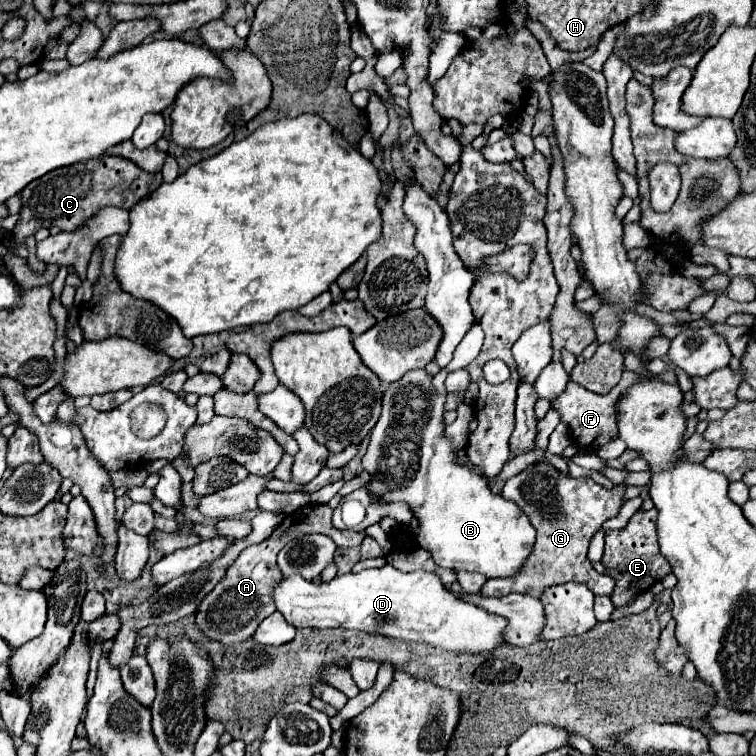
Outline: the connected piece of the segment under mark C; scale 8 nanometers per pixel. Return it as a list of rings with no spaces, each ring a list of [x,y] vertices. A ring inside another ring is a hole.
[[[106,157],[106,159],[90,159],[82,163],[74,163],[68,167],[54,169],[46,173],[40,179],[34,179],[28,183],[22,191],[22,219],[18,225],[28,225],[28,227],[14,227],[14,241],[16,249],[14,253],[20,257],[28,257],[28,249],[24,247],[24,239],[28,235],[34,235],[40,227],[32,225],[42,225],[42,227],[52,227],[56,225],[60,231],[74,231],[76,227],[84,225],[88,219],[92,219],[102,207],[122,207],[130,209],[134,207],[144,195],[154,191],[162,183],[160,173],[146,173],[140,167],[134,167],[132,161],[120,159],[120,157]]]

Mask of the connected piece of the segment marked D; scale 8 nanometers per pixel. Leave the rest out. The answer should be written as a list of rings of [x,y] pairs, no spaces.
[[[386,565],[382,569],[366,569],[360,573],[336,575],[328,583],[324,583],[324,581],[314,583],[314,581],[302,579],[300,575],[292,575],[292,577],[284,577],[278,583],[278,587],[274,587],[272,599],[274,599],[276,609],[294,627],[360,629],[360,631],[368,631],[368,633],[396,637],[402,641],[424,641],[424,643],[430,643],[430,645],[446,649],[446,651],[466,651],[466,653],[492,651],[494,647],[504,645],[500,631],[504,631],[506,619],[500,619],[498,615],[490,615],[476,605],[460,601],[440,583],[438,575],[426,573],[426,571],[404,573],[404,571],[394,569],[392,565]]]

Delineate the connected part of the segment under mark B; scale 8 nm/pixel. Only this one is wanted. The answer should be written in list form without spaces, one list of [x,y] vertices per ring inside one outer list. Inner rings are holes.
[[[426,369],[408,371],[398,383],[388,385],[382,397],[380,419],[374,425],[372,441],[366,455],[362,457],[362,467],[370,473],[368,493],[374,495],[378,501],[406,503],[410,507],[414,519],[418,519],[418,529],[414,533],[416,543],[426,549],[440,567],[454,571],[476,571],[486,577],[510,577],[518,573],[522,563],[528,559],[536,541],[536,529],[530,525],[528,517],[518,509],[516,503],[506,501],[502,495],[494,495],[490,491],[490,485],[478,471],[458,461],[458,451],[444,433],[444,403],[446,395],[436,393],[432,385],[432,375],[428,375]],[[404,413],[414,413],[414,421],[408,421],[404,433],[400,433],[402,437],[398,437],[396,427],[400,425]],[[390,455],[398,457],[398,465],[392,471],[386,467],[386,459]]]

